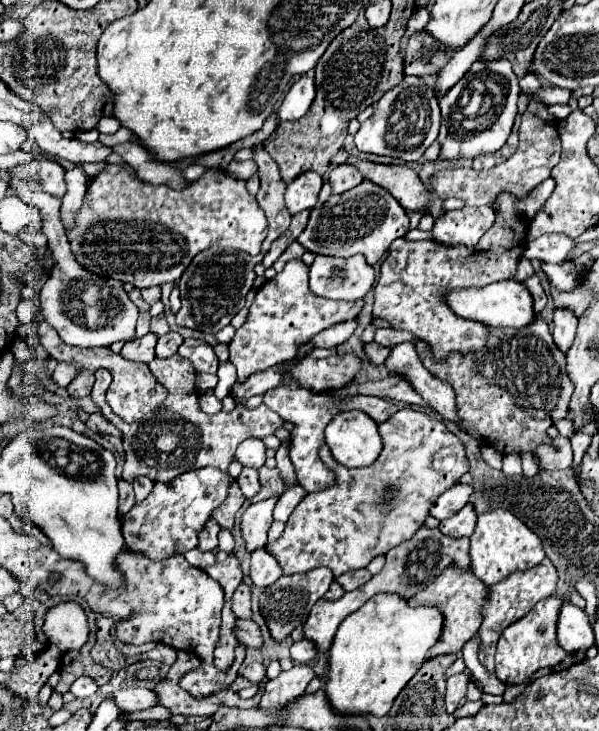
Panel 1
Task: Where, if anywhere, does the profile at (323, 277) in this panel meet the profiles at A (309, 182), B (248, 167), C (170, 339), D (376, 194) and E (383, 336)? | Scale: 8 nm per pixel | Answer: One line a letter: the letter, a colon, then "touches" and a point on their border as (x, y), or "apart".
A: apart
B: apart
C: apart
D: touches (346, 257)
E: apart

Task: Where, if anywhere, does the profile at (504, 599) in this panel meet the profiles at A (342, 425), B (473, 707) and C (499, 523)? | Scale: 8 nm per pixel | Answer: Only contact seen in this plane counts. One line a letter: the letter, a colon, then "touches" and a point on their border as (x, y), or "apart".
A: apart
B: apart
C: touches (517, 570)

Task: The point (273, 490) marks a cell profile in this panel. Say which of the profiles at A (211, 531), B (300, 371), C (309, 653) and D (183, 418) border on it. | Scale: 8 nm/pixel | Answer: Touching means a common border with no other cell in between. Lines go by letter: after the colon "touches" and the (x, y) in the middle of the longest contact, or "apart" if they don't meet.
A: apart
B: apart
C: apart
D: apart

